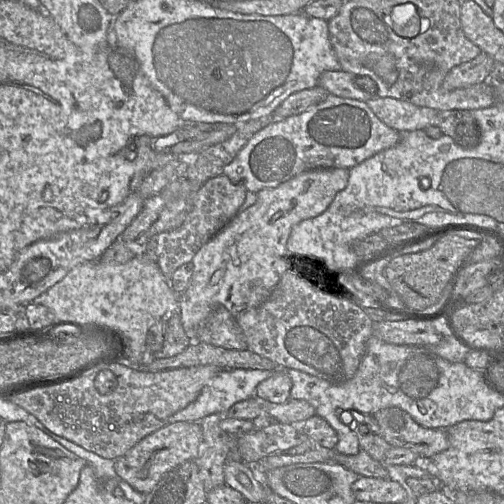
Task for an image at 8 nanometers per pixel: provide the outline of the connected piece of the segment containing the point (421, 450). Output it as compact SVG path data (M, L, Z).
M387 407L372 414L380 434L392 447L402 447L420 458L431 458L449 447L446 429L425 428L398 407Z

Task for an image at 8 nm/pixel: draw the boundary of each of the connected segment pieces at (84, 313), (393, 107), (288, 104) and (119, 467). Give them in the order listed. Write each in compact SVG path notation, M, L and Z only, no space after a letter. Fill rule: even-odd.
M139 254L124 264L102 263L101 261L82 263L74 267L35 302L46 306L54 313L55 323L51 324L53 326L101 324L118 330L125 340L125 354L120 363L130 366L145 365L157 359L146 349L147 332L156 321L166 322L179 311L178 295L171 288L170 280L164 277L156 260L145 254Z
M392 97L373 98L366 103L384 124L398 132L425 130L429 126L436 126L443 114Z
M321 86L305 89L290 95L277 107L272 115L274 122L298 115L320 104L330 96L329 92Z
M179 421L147 435L123 456L114 459L117 476L136 491L148 494L170 471L201 454L203 434L199 422Z

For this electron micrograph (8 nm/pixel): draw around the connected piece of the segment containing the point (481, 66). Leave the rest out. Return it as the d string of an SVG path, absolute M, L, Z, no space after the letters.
M482 52L474 59L453 67L444 78L442 87L447 91L467 88L490 80L494 59Z

